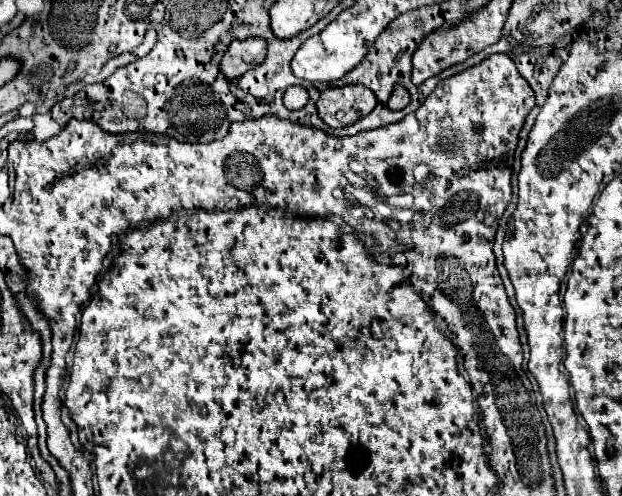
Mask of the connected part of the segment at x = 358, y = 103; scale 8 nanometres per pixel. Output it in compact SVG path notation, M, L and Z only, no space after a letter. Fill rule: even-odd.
M344 86L344 88L328 88L320 92L320 100L316 102L318 116L330 126L330 128L344 128L354 124L356 120L368 116L372 108L376 106L376 96L366 86Z

